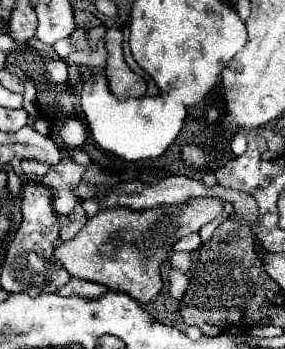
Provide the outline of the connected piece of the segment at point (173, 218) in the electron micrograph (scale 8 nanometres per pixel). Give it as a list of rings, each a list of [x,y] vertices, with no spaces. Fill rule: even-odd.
[[[191,198],[179,206],[155,206],[149,210],[131,210],[123,206],[99,210],[83,230],[69,242],[61,242],[55,248],[55,258],[63,262],[73,278],[103,284],[115,292],[133,296],[141,306],[151,302],[163,288],[161,266],[167,260],[173,244],[191,232],[199,232],[205,224],[217,220],[225,210],[221,198]],[[117,242],[115,256],[101,256],[103,244]],[[127,244],[127,248],[123,248]]]

